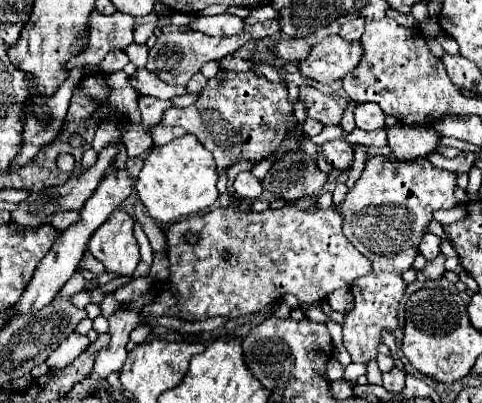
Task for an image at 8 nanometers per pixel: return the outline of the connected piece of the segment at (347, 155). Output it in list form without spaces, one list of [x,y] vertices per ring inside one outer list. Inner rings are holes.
[[[343,139],[327,141],[327,143],[321,145],[321,151],[323,151],[323,157],[325,157],[335,169],[347,171],[347,169],[351,167],[353,149],[351,149],[351,145],[347,145],[347,141],[343,141]]]

